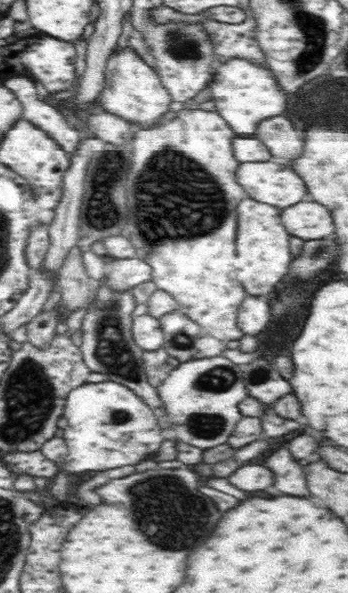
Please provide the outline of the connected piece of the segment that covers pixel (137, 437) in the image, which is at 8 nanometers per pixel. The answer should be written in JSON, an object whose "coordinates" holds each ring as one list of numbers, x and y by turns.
{"coordinates":[[106,380,86,382,70,391,66,398,64,415,68,431,64,435,68,445,68,457,64,471,104,471,124,465,136,465,156,453,164,441,162,429,152,409,129,387]]}

